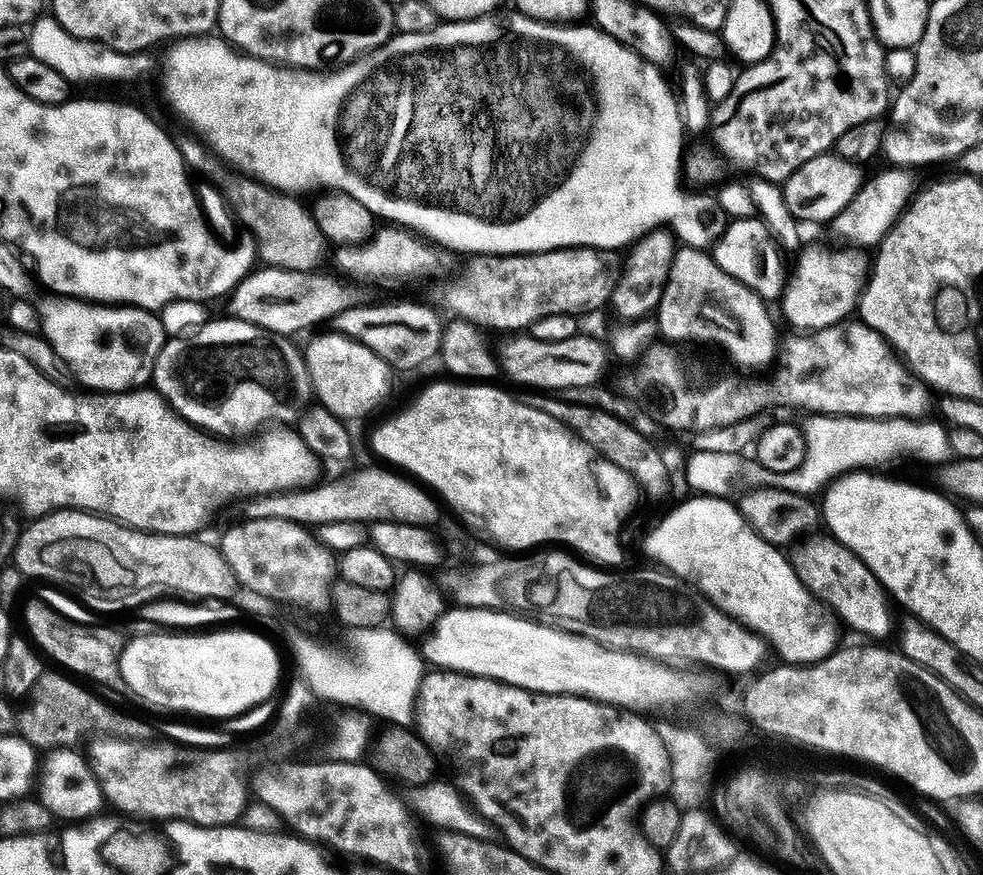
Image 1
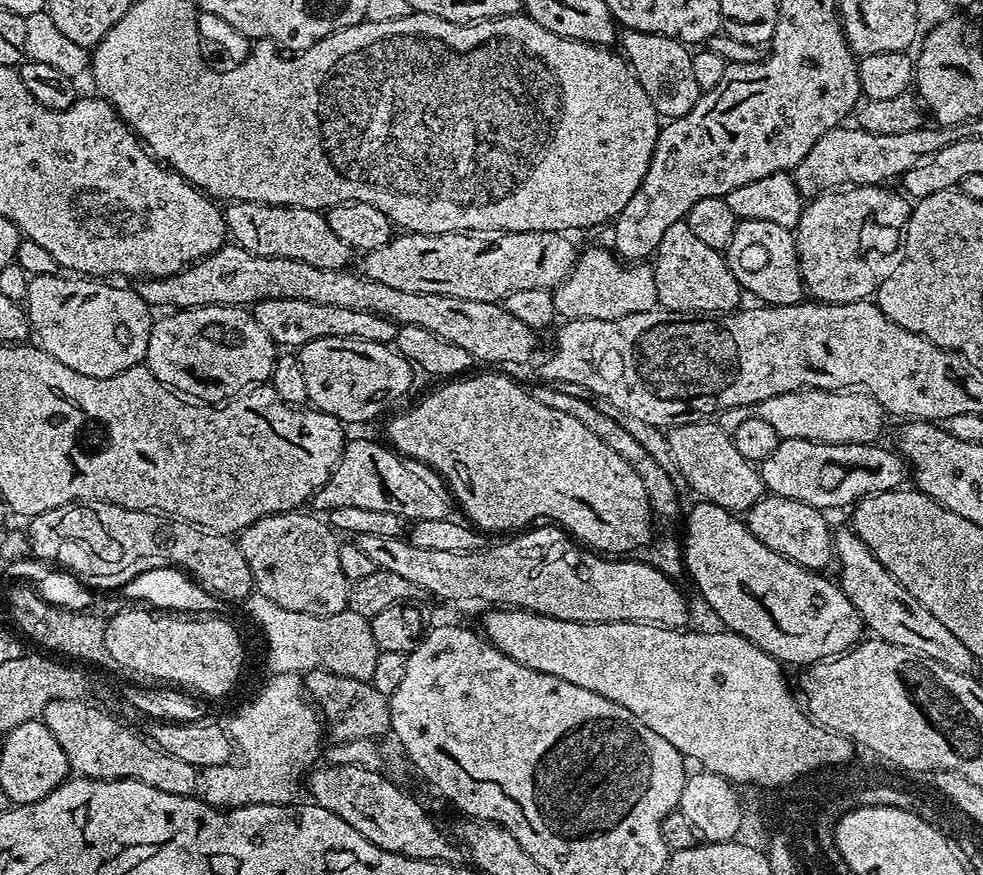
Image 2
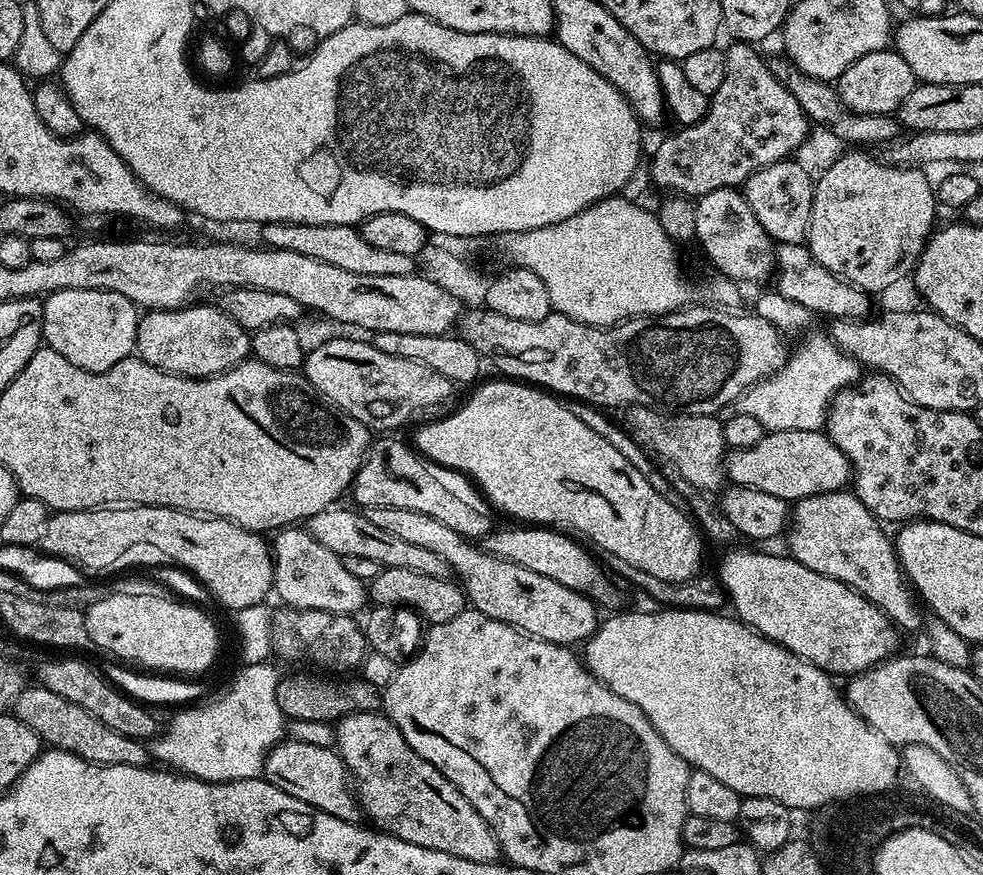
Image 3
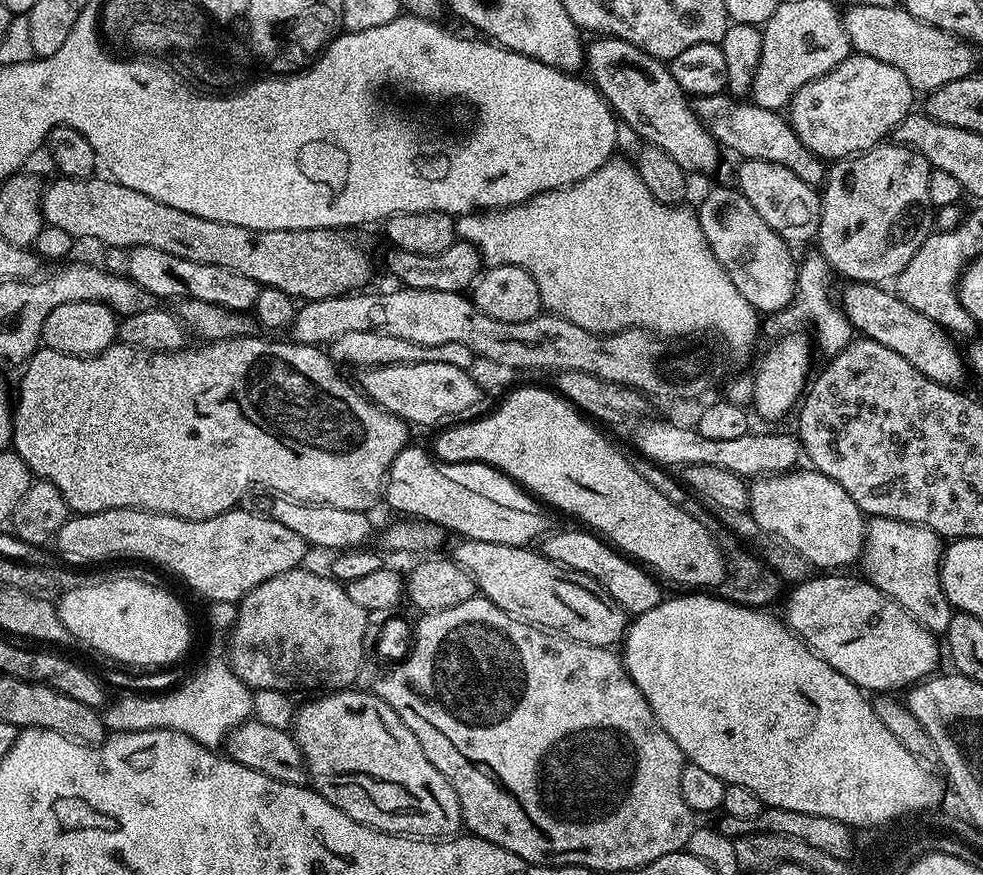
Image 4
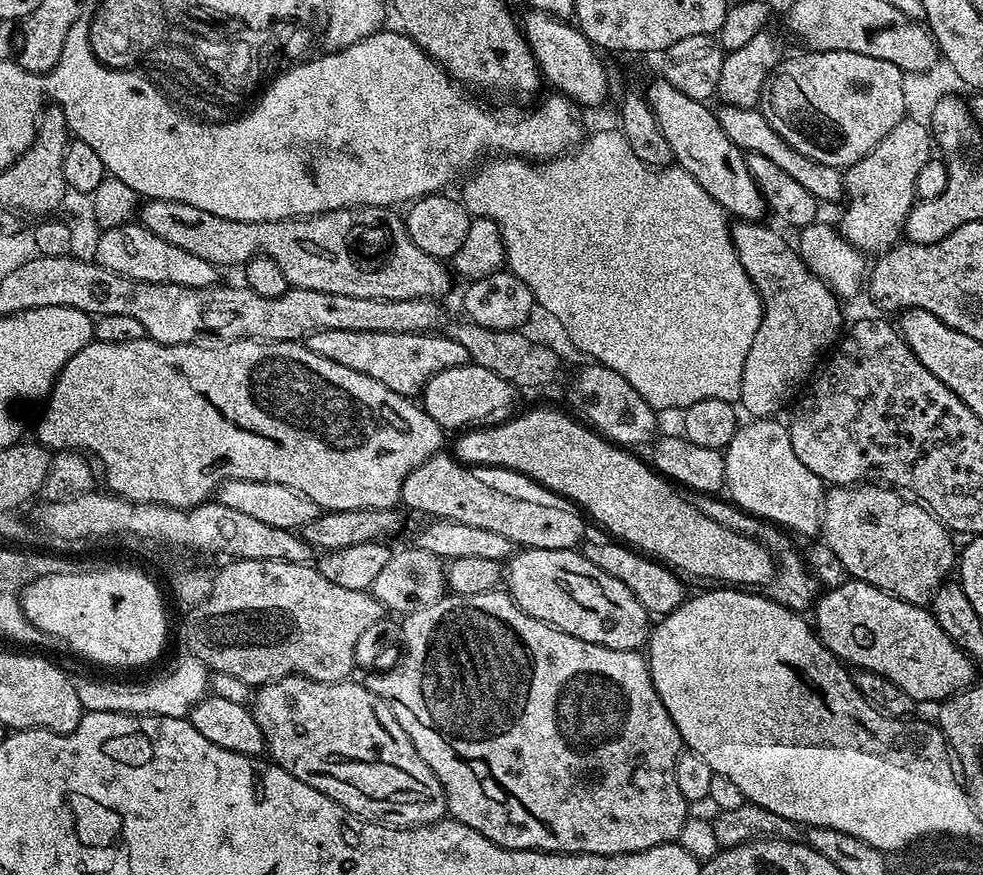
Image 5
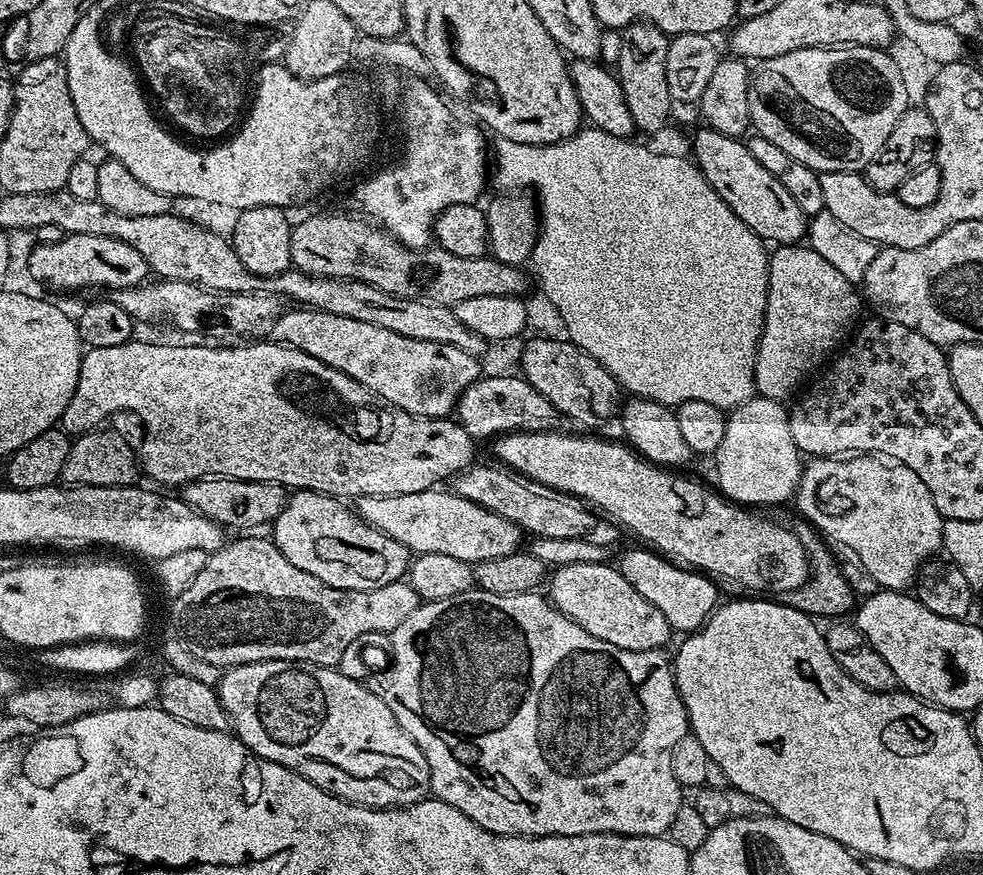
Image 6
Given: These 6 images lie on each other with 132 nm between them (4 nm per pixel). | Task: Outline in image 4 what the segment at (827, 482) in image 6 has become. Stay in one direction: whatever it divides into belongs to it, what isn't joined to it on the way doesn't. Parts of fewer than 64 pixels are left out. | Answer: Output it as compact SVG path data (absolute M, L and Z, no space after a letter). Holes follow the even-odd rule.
M873 516L864 533L863 575L878 590L898 602L920 625L933 634L947 633L954 611L940 581L942 537L924 524L911 524L885 516Z

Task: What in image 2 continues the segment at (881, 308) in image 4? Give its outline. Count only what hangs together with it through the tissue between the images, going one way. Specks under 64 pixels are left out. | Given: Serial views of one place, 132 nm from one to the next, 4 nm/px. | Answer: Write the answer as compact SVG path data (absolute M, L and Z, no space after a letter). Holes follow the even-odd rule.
M741 220L737 223L734 234L726 249L726 259L734 278L741 289L753 292L757 301L765 305L798 304L805 299L804 279L800 277L800 263L796 254L796 238L789 229L776 225L775 222L758 222L757 220Z

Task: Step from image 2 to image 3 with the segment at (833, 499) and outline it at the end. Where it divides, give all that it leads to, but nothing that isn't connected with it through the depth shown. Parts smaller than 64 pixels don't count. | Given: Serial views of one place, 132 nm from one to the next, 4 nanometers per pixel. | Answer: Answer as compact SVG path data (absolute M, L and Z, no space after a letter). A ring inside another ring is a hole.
M810 430L768 432L754 446L731 449L724 457L723 469L732 484L766 490L766 494L789 502L847 489L852 475L846 454L834 446L832 439L823 431Z

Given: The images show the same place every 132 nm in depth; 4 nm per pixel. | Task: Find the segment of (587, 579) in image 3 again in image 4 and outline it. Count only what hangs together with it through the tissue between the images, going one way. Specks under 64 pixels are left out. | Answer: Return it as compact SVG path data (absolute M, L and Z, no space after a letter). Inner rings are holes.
M576 528L570 529L569 532L554 533L553 531L545 535L542 540L544 556L563 564L566 568L573 568L575 572L594 577L601 589L633 617L646 614L646 610L654 610L654 606L658 606L660 601L665 599L666 592L660 589L661 581L645 565L624 555L597 533ZM579 530L584 532L579 532Z

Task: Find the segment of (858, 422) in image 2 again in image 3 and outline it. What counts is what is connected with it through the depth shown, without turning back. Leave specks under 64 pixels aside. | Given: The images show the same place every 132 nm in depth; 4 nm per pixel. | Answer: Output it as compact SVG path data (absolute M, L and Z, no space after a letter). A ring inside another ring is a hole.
M831 335L812 336L804 340L800 345L791 349L786 363L778 371L759 380L752 388L748 388L740 395L734 405L734 411L738 414L747 414L750 418L758 418L762 426L768 432L781 432L782 430L810 430L811 432L821 431L825 427L828 418L828 405L843 388L851 388L862 375L862 366L852 356L841 350L834 343Z

